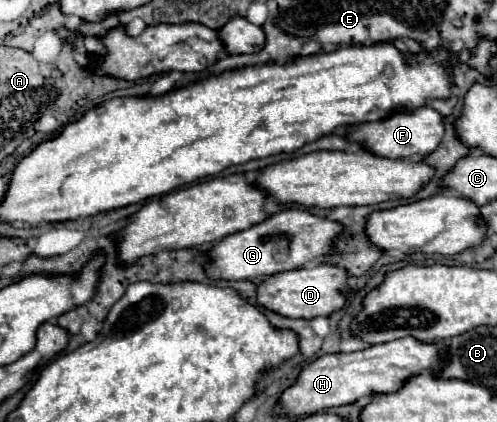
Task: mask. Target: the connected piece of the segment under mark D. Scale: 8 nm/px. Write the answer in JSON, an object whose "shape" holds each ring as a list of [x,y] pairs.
{"shape":[[[330,264],[304,266],[296,270],[286,270],[278,274],[270,274],[256,286],[256,302],[260,308],[276,312],[286,318],[316,318],[328,316],[334,310],[344,306],[344,282],[348,280],[348,272]]]}

